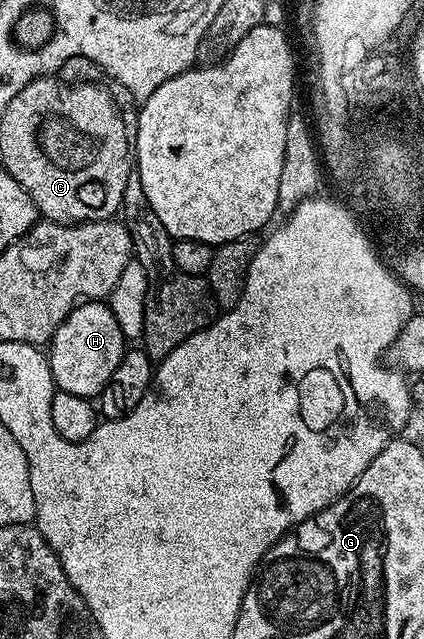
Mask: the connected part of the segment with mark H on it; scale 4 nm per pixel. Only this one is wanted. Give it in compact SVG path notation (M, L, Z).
M103 301L80 303L69 313L69 317L65 317L65 321L61 321L49 344L51 372L56 388L94 400L105 389L109 377L113 377L113 369L117 369L124 350L121 325L117 325L117 317L113 317L110 306Z

